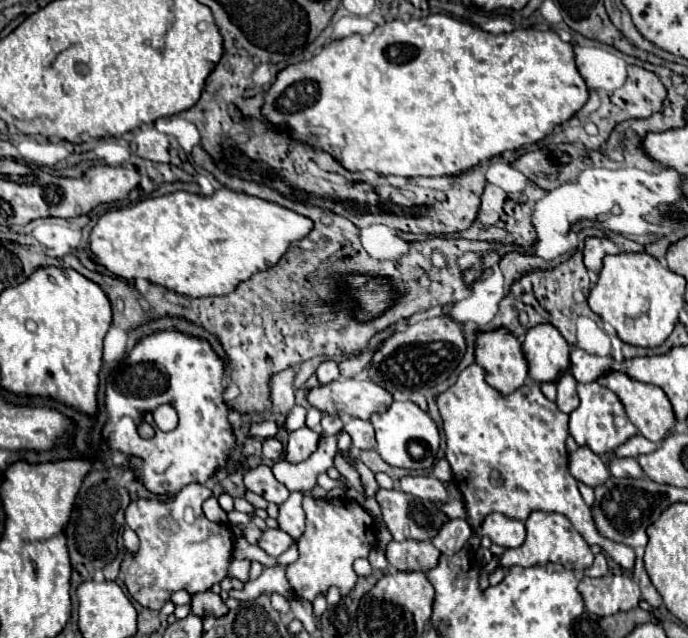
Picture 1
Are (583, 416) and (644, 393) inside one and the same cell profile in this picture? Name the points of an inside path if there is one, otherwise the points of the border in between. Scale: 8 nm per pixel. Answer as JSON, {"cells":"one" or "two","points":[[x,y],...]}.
{"cells":"two","points":[[596,381],[601,386],[606,386],[617,394],[625,407],[627,418],[637,427],[638,433]]}

